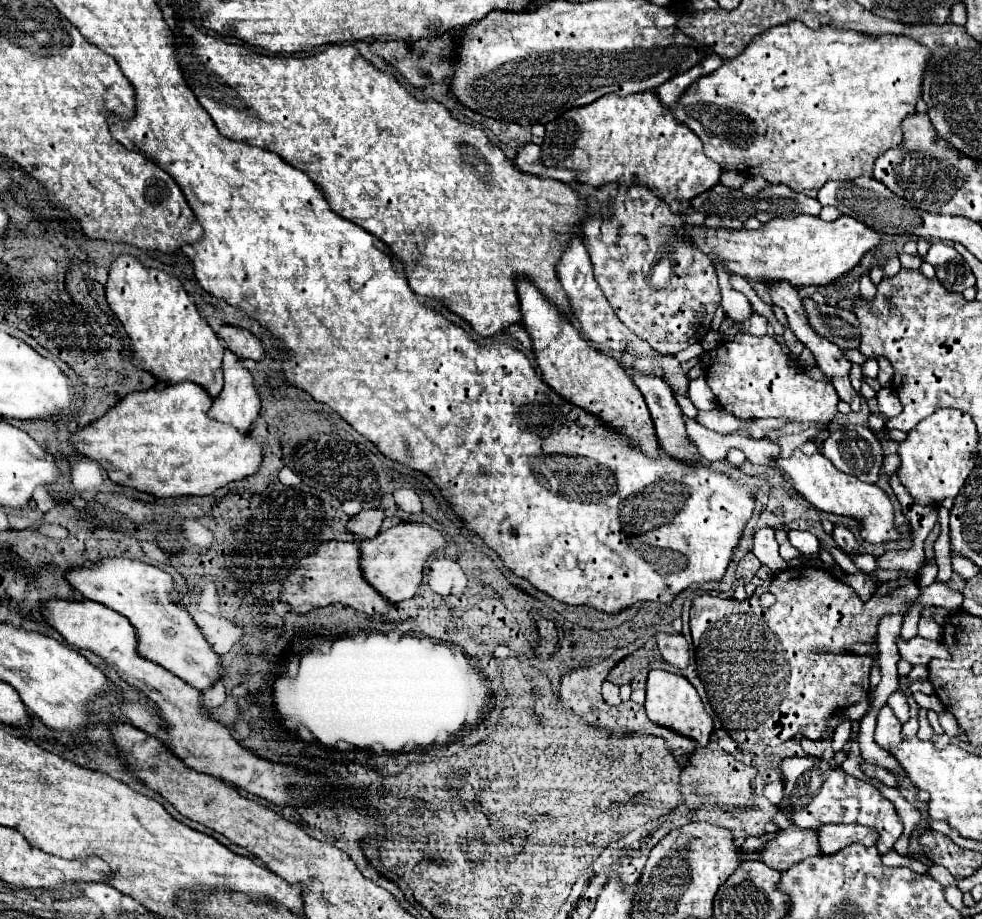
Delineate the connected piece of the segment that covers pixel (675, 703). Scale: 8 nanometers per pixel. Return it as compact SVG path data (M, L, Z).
M649 671L649 679L647 679L647 701L645 701L645 711L647 717L655 723L655 725L663 725L667 729L673 729L675 733L683 735L683 737L691 737L693 741L697 741L699 745L707 745L709 743L709 735L713 731L713 721L707 715L695 687L679 675L667 673L667 671Z

